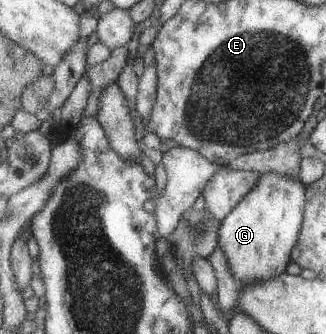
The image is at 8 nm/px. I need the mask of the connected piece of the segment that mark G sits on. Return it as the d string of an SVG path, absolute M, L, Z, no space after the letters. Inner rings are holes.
M275 173L262 174L256 185L220 222L218 247L225 255L230 275L239 284L258 283L285 273L302 221L304 187L298 179Z

